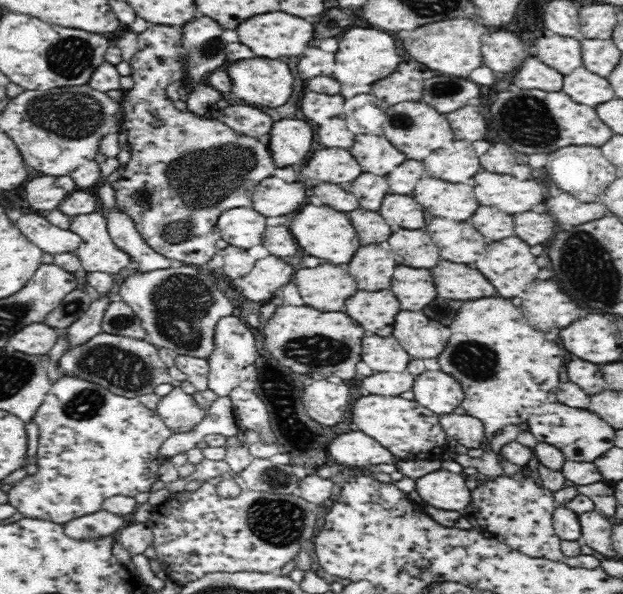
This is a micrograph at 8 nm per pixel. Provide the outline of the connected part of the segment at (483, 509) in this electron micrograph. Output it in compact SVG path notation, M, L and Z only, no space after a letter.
M526 473L496 477L483 477L484 482L471 490L471 504L462 510L472 529L486 537L494 538L530 557L546 558L562 561L572 568L596 569L601 567L601 558L597 555L568 557L561 551L561 541L553 526L553 515L558 505L554 501L553 492L538 485Z

